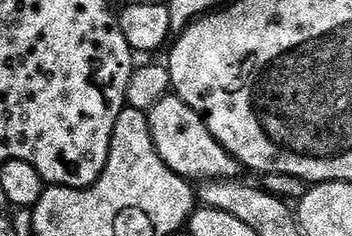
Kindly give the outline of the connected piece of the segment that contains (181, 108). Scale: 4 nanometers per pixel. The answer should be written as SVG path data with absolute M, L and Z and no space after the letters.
M169 94L146 113L148 126L156 152L174 170L174 174L184 177L189 182L206 180L231 180L239 177L242 166L208 132L208 127L200 115L176 95Z

